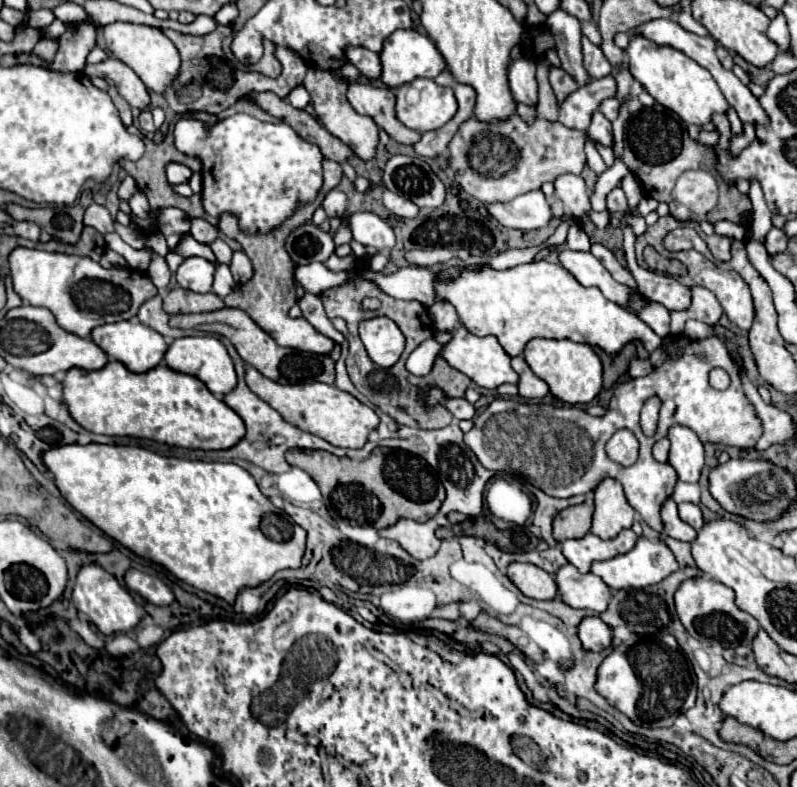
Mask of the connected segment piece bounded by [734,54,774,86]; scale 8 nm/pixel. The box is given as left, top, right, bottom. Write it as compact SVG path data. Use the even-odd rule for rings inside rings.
M734 54L734 62L736 62L738 66L742 66L742 68L750 74L750 78L752 78L754 84L766 86L766 84L774 78L774 72L772 72L770 68L756 68L754 64L748 64L748 62L746 62L742 56L738 56L738 54Z

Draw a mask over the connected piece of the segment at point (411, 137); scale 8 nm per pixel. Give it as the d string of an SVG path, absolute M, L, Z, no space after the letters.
M350 82L348 84L348 102L358 114L370 116L382 130L390 134L400 144L416 144L420 140L420 132L406 128L396 118L396 94L390 88L374 88L370 84Z

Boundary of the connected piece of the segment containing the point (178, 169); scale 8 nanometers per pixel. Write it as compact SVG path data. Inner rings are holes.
M168 164L166 176L168 176L168 182L174 186L174 184L188 182L190 176L192 176L192 170L188 166L184 166L184 164Z

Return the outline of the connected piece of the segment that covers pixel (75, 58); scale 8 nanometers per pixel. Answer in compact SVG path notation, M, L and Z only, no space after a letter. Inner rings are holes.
M86 20L74 26L76 32L64 32L58 38L58 52L48 64L58 72L82 72L86 66L86 56L96 46L96 24Z

